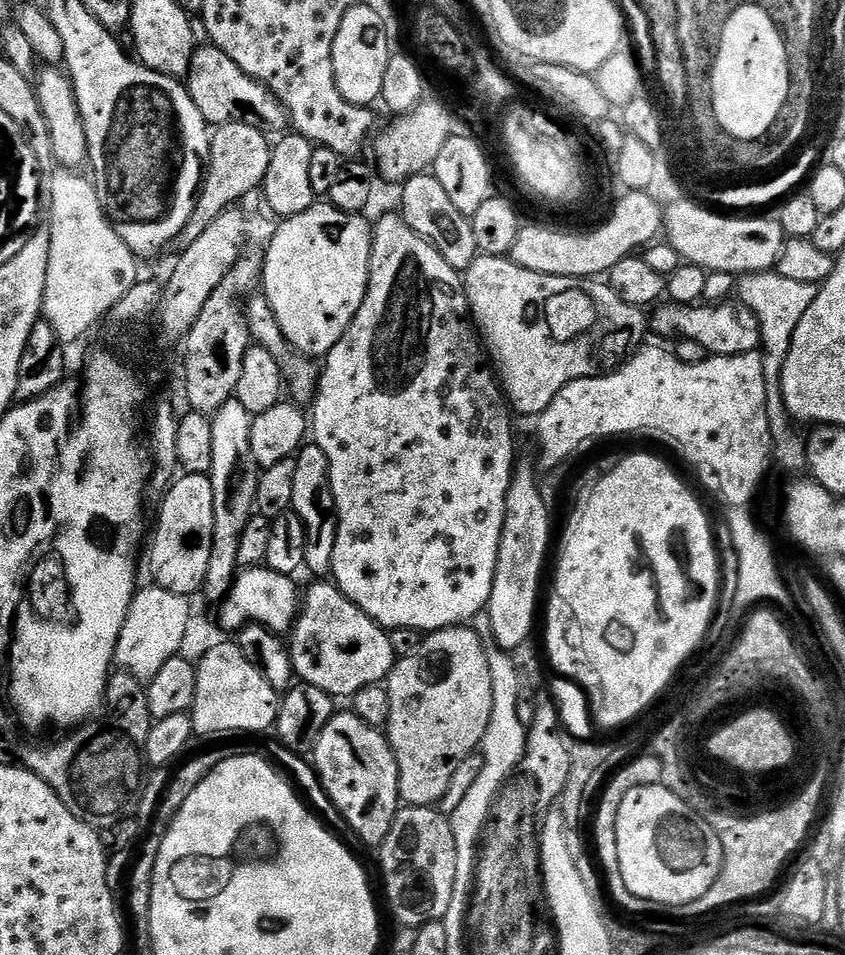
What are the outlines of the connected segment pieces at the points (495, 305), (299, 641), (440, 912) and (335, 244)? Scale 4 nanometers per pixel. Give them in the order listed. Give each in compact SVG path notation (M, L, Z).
M477 255L475 262L468 267L463 277L464 289L467 292L469 315L473 319L473 325L481 338L481 343L485 347L489 361L493 366L493 371L501 386L501 391L504 393L505 399L508 400L509 407L517 415L520 413L526 416L533 415L532 417L539 416L544 412L546 406L548 406L570 382L583 380L586 377L608 375L609 372L617 370L625 360L629 359L641 347L641 344L644 342L642 340L645 334L648 334L650 330L649 317L639 305L626 303L626 301L611 288L609 283L594 278L538 274L537 271L526 270L524 267L518 266L507 257L481 255Z
M312 583L316 584L310 585L308 592L306 588L303 593L300 611L290 633L290 651L295 675L303 683L318 686L318 690L333 698L350 698L366 686L384 684L398 659L390 646L388 632L375 624L358 606L354 606L354 602L350 602L335 583Z
M404 806L396 813L390 826L390 834L378 845L380 852L380 872L384 875L384 896L392 916L404 928L415 930L435 920L443 921L450 910L454 898L454 878L456 877L456 843L449 817L439 807Z
M317 202L313 204L310 210L306 210L302 214L294 214L293 216L281 219L279 223L277 223L280 225L277 226L276 233L272 236L272 241L268 244L268 252L265 251L263 253L264 278L262 281L262 295L270 302L270 306L274 310L274 318L278 318L278 326L282 330L282 334L301 356L323 358L328 355L330 350L334 350L334 346L338 346L342 334L346 334L350 322L354 322L354 314L358 314L358 310L362 306L362 298L366 298L368 275L370 274L373 225L371 223L367 224L367 222L363 220L364 218L363 215L355 212L343 212L342 210L338 210L334 205L327 202Z

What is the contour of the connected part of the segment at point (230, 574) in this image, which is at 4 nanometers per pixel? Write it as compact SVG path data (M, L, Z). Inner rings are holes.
M234 398L222 406L210 419L210 475L214 486L214 542L210 546L210 567L206 570L206 582L202 589L213 606L228 597L232 582L238 575L238 542L246 522L256 512L256 495L261 468L254 462L250 450L250 426L252 415L242 402Z

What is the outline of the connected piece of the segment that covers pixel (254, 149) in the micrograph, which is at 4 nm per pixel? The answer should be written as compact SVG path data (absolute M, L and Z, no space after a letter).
M242 122L222 124L211 133L211 138L210 158L200 185L200 195L196 198L194 214L190 214L190 222L182 226L182 234L178 234L170 245L171 251L174 250L176 254L190 250L190 245L201 236L206 226L210 226L210 222L214 222L214 218L239 205L239 200L250 195L255 188L257 191L263 185L266 170L270 167L272 144L260 128Z

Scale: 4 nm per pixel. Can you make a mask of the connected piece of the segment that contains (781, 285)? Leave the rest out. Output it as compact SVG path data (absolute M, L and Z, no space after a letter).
M775 270L766 273L745 273L736 284L737 299L747 306L759 319L761 355L766 388L766 415L771 436L771 457L774 464L792 474L803 473L808 466L807 443L803 435L799 436L792 417L785 406L781 390L781 372L789 354L790 342L794 330L803 314L813 305L819 292L819 285L791 281Z

